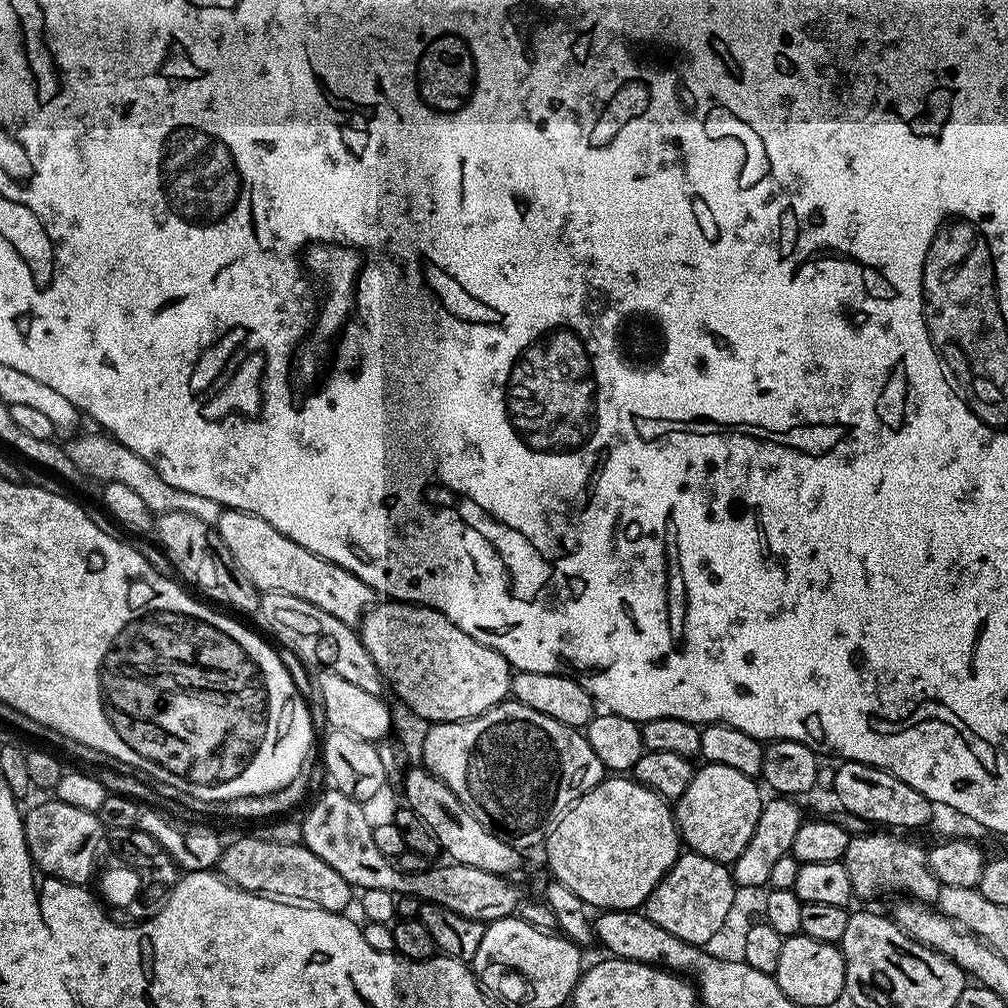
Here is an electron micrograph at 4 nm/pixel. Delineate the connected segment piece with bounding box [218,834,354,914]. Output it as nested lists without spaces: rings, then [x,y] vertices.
[[[256,834],[244,836],[225,847],[224,853],[220,855],[218,872],[229,884],[247,892],[299,902],[327,912],[347,913],[348,903],[354,900],[354,889],[346,882],[346,878],[342,878],[334,866],[322,862],[322,858],[305,848],[303,843],[283,845],[263,841]]]

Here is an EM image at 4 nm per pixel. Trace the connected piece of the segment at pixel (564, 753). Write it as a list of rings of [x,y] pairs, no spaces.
[[[505,698],[481,716],[436,722],[429,728],[432,729],[424,736],[423,767],[446,782],[462,806],[466,806],[486,830],[521,850],[543,845],[553,824],[606,776],[598,754],[590,750],[590,742],[583,731],[562,726],[562,722],[554,722],[554,718],[546,718],[546,714],[538,714],[538,710],[530,710],[530,706],[522,706],[522,702],[511,698]]]

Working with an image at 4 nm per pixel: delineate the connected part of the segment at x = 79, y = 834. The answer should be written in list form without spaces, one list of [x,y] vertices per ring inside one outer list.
[[[51,798],[44,805],[34,806],[23,813],[24,837],[33,865],[45,877],[65,880],[67,884],[87,885],[96,868],[96,851],[100,839],[106,835],[97,813],[66,806],[61,800]]]

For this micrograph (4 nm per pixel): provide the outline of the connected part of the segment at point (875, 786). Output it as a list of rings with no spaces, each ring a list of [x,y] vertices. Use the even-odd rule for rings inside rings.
[[[844,760],[841,765],[836,768],[832,792],[834,793],[834,797],[836,796],[837,802],[845,808],[843,811],[847,813],[847,815],[857,816],[866,821],[869,825],[883,826],[888,830],[924,828],[931,822],[934,805],[932,801],[926,798],[926,794],[918,794],[918,790],[914,790],[914,786],[906,786],[906,782],[894,778],[894,774],[890,774],[886,770],[875,768],[869,764],[863,764],[857,760]]]

